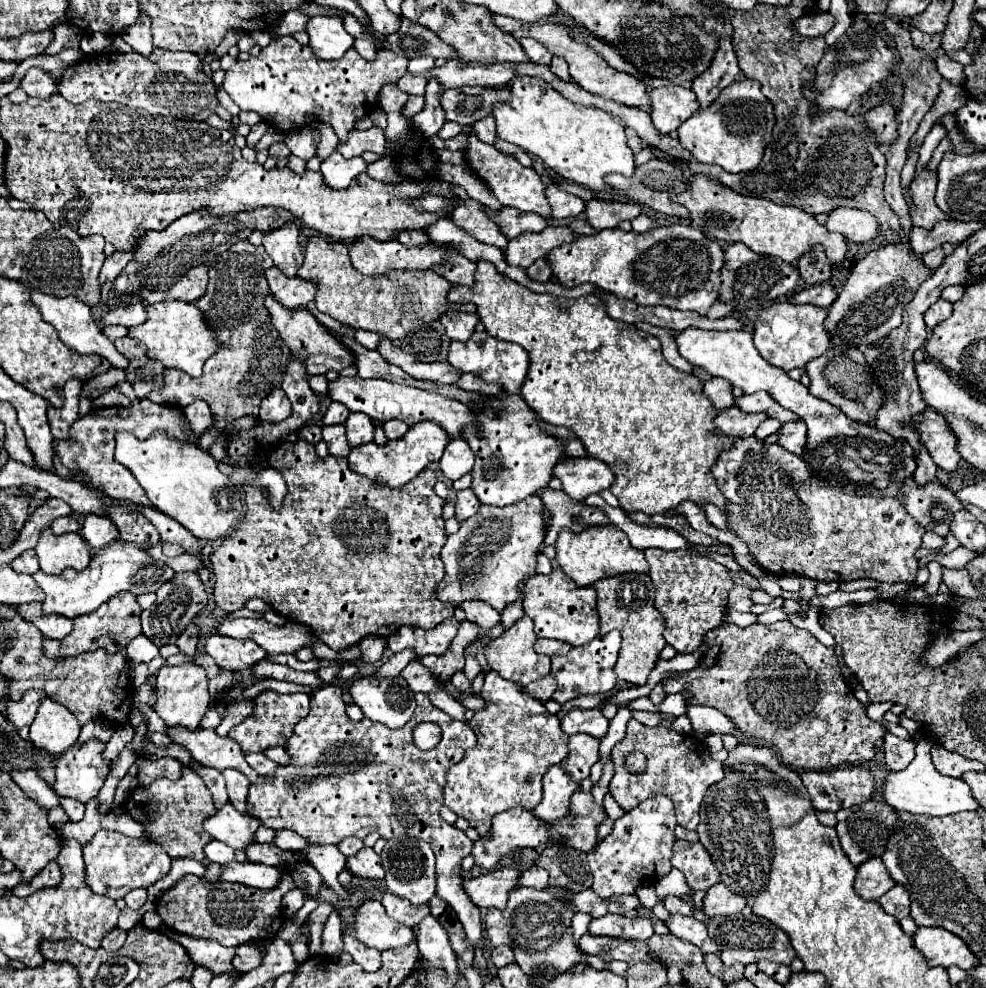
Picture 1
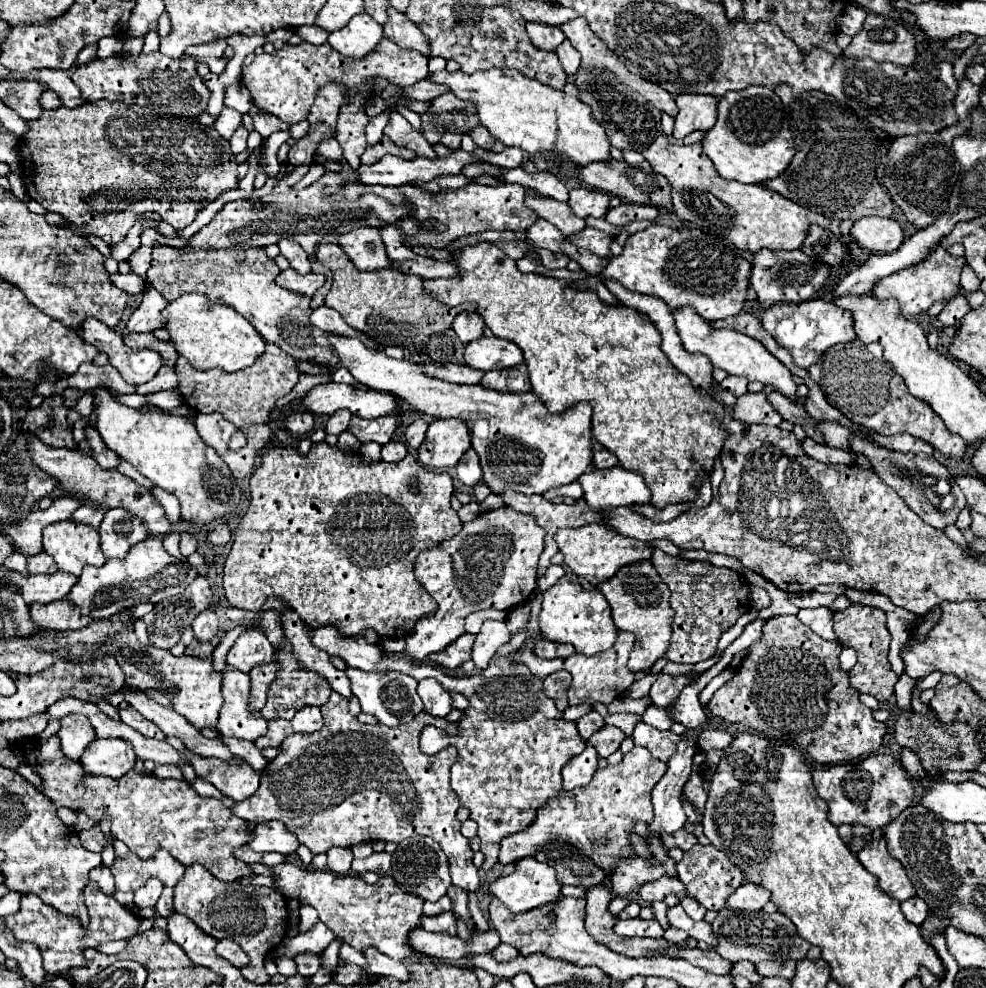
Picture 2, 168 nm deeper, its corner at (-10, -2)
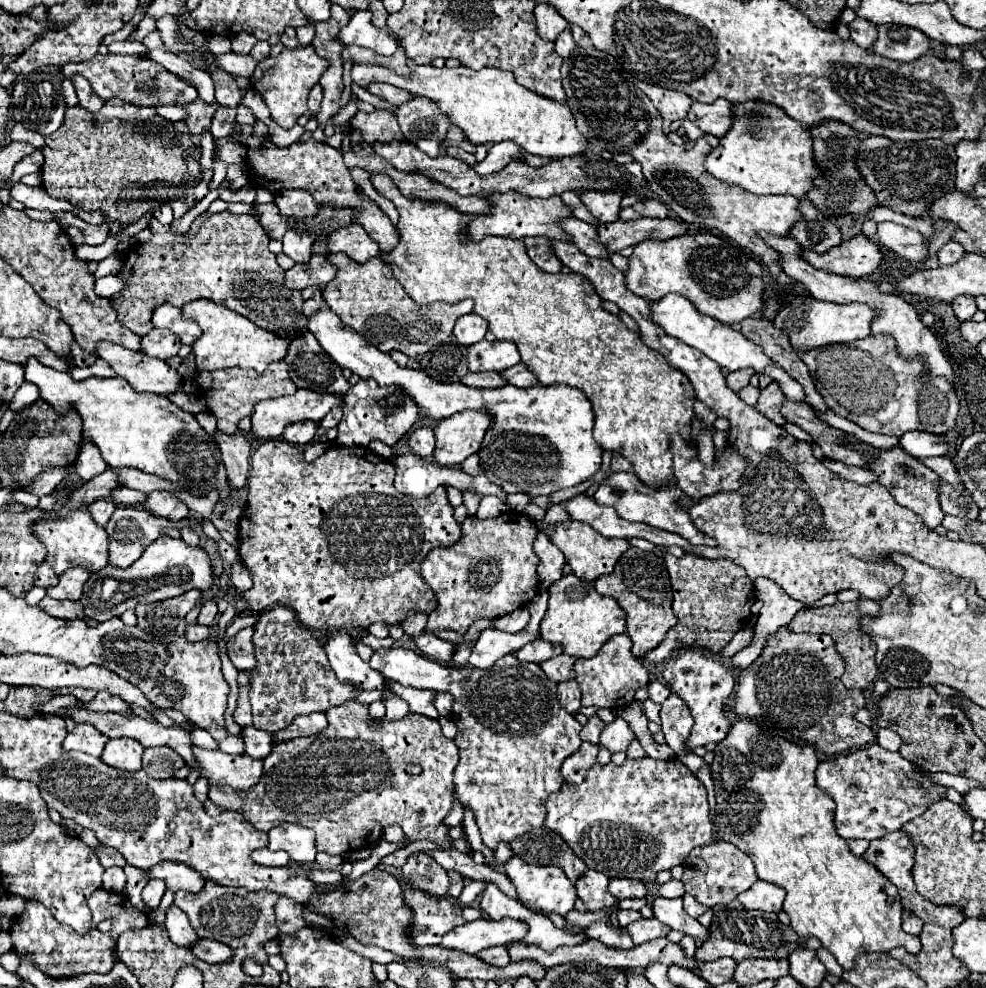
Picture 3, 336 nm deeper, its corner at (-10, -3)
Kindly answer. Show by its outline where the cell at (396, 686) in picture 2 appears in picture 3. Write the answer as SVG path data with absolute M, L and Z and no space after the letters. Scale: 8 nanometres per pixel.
M337 631L337 633L329 635L329 639L325 641L325 651L327 651L327 659L331 663L331 669L335 671L339 681L349 683L349 685L353 685L357 689L363 689L363 691L375 689L375 691L381 693L381 701L385 701L387 697L395 695L387 687L385 677L381 673L373 671L355 653L355 647L351 643L351 635L347 631Z

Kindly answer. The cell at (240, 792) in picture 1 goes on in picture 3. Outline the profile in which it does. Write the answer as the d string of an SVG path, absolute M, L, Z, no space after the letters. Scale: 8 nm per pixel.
M193 745L193 757L197 759L197 767L193 769L197 769L211 787L227 785L247 791L257 785L263 773L263 761L249 759L247 755L227 755L219 749L203 749Z

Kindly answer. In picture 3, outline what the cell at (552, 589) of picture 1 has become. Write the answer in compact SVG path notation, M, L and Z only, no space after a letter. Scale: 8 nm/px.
M571 573L563 575L549 587L549 607L541 621L539 633L545 641L559 643L567 655L593 657L601 649L601 643L605 643L601 641L601 619L603 623L609 623L611 635L621 633L621 627L625 627L625 613L617 601L613 597L599 595L593 583L585 583Z

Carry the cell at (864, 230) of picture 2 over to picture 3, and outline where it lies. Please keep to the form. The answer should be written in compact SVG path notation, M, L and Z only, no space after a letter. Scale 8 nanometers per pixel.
M879 223L877 225L877 241L883 249L893 251L895 255L911 261L921 263L927 255L925 239L919 231L913 231L909 227L897 225L897 223Z

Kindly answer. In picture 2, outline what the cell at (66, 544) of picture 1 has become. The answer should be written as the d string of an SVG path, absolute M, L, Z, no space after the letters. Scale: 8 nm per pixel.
M73 520L49 524L43 530L43 548L53 556L61 572L79 576L85 566L103 566L105 556L99 548L99 532Z

